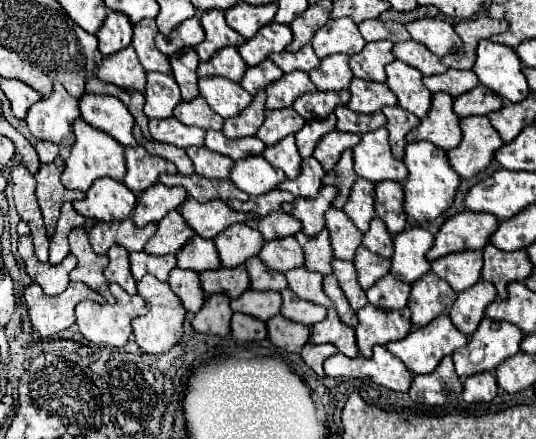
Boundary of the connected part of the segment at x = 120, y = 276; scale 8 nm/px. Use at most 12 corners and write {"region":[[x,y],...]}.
{"region":[[112,246],[110,264],[104,270],[108,282],[136,294],[130,272],[128,250]]}

